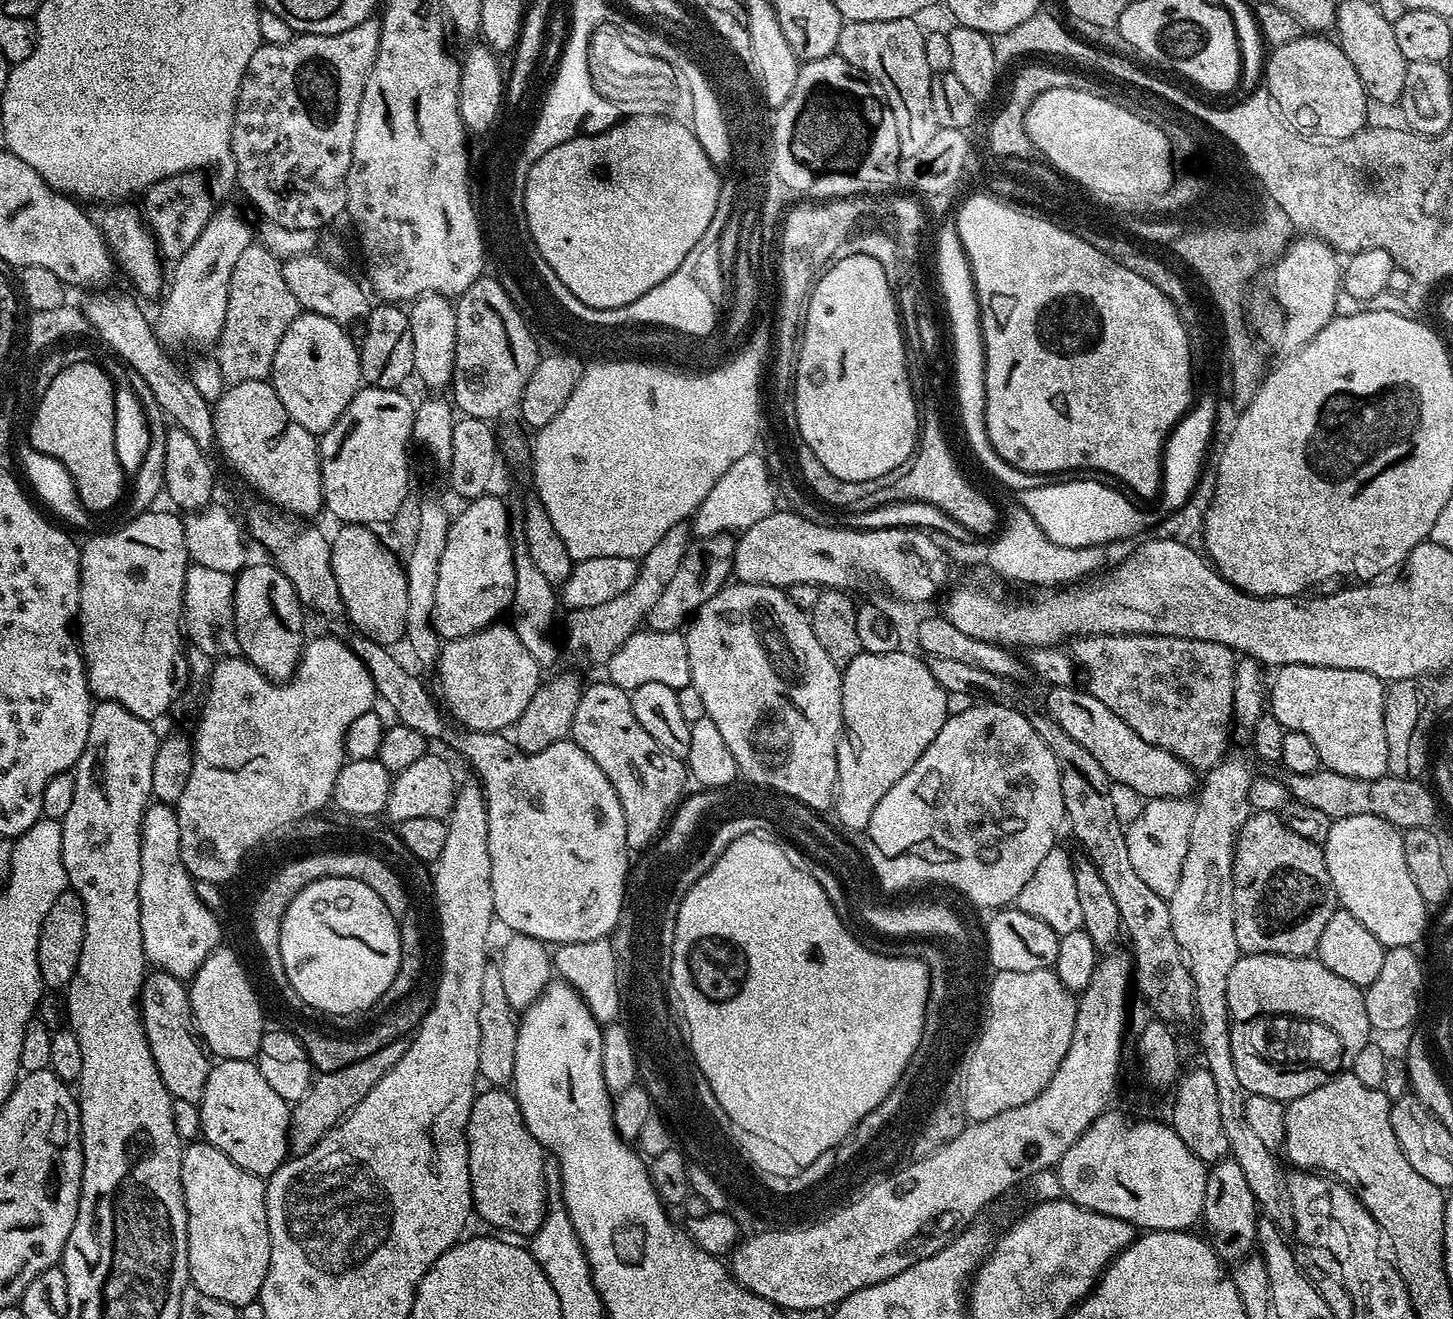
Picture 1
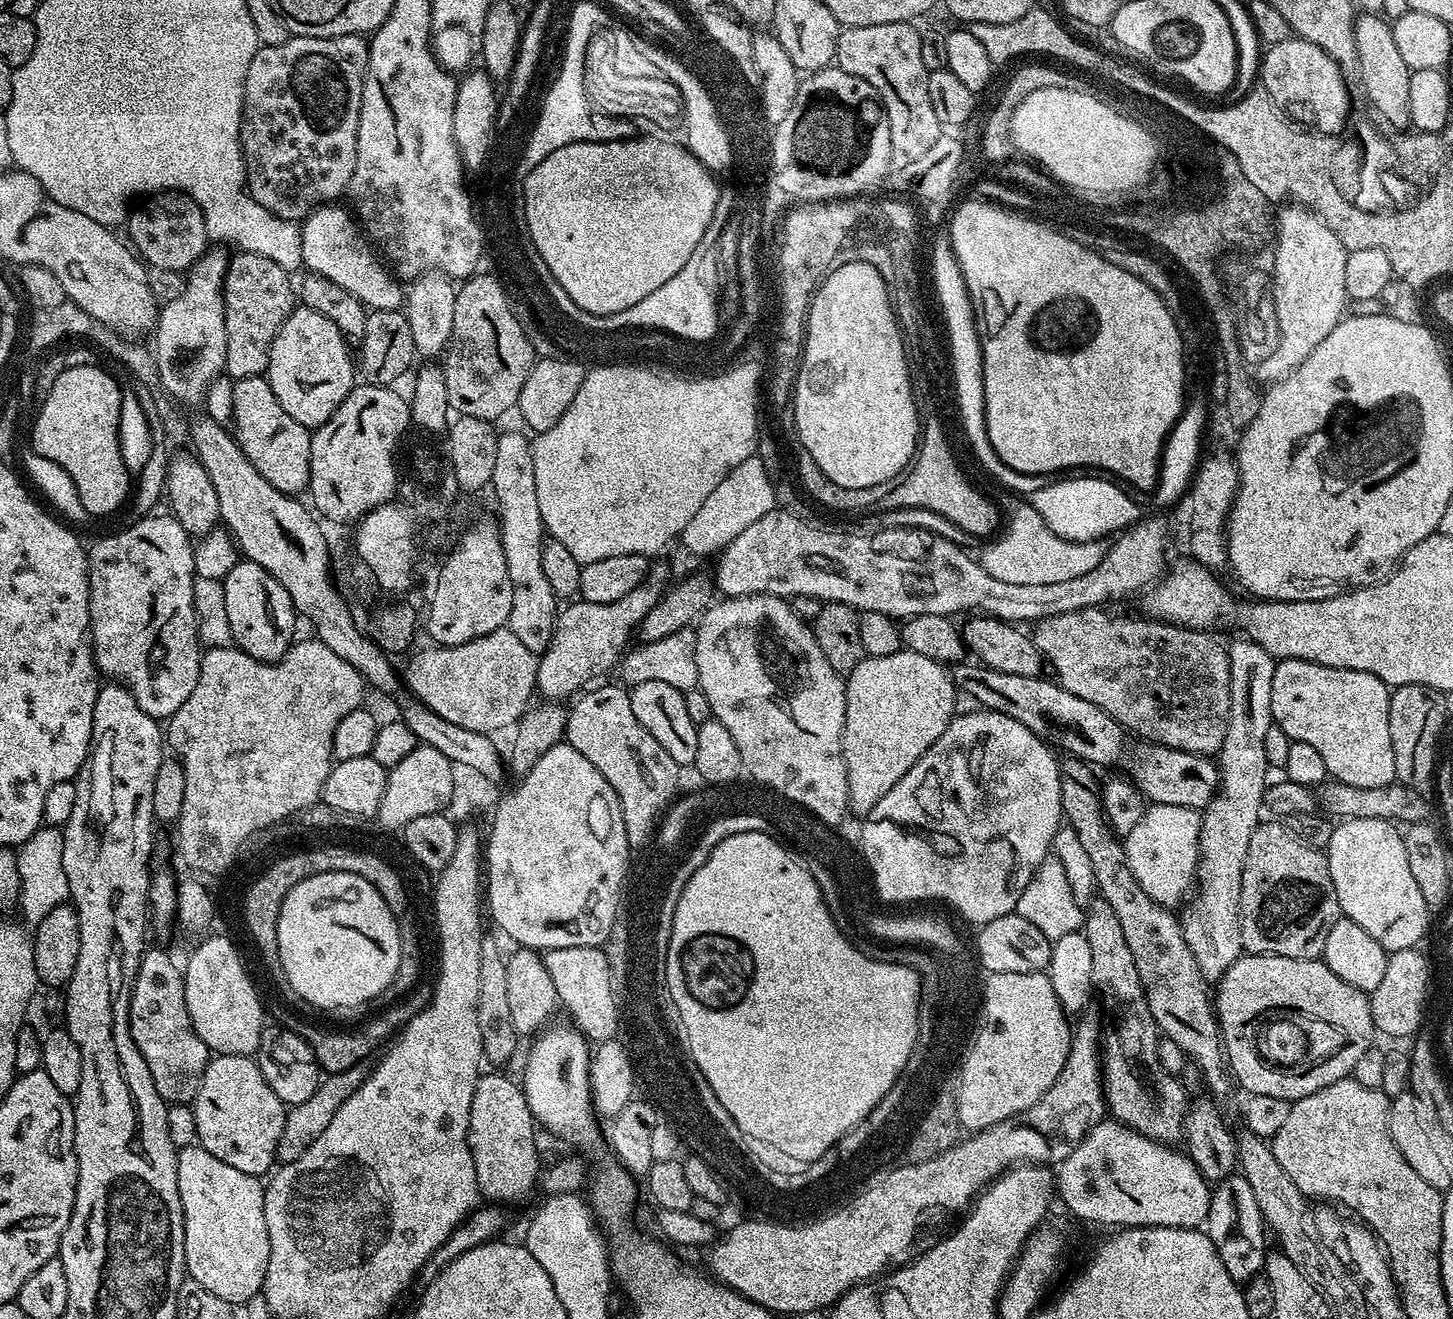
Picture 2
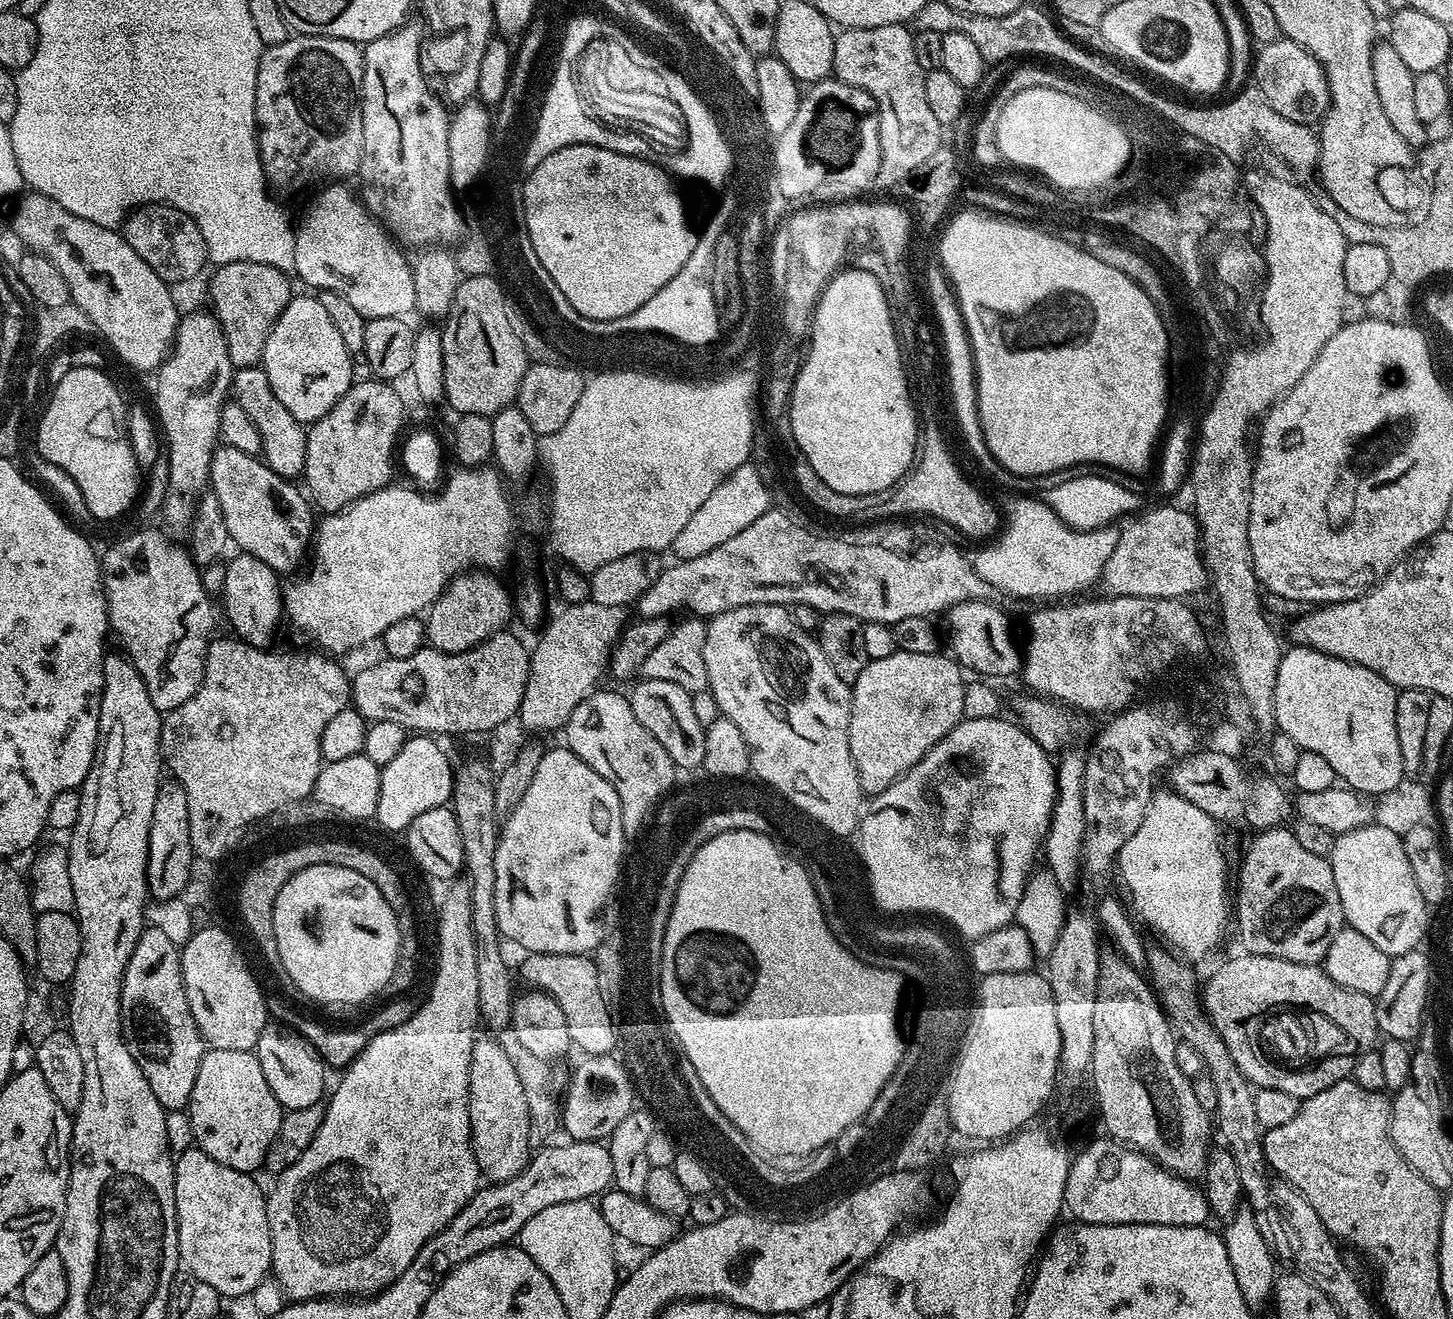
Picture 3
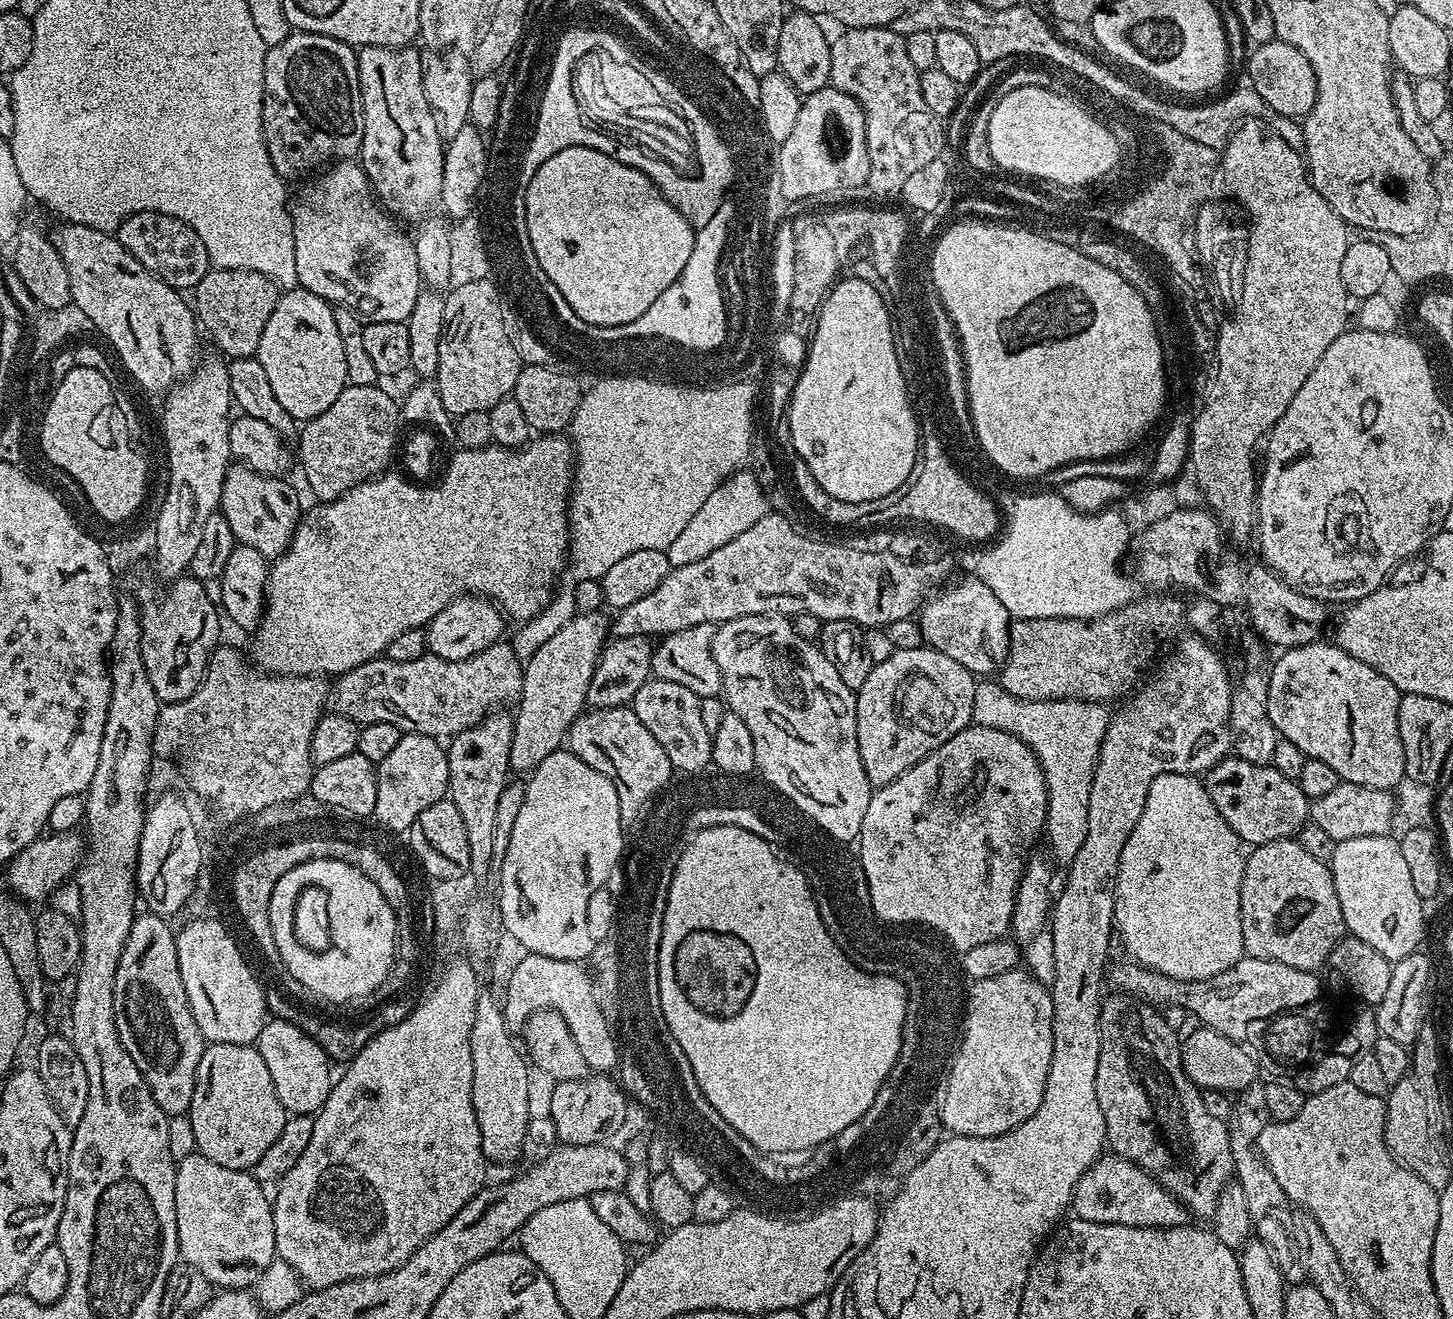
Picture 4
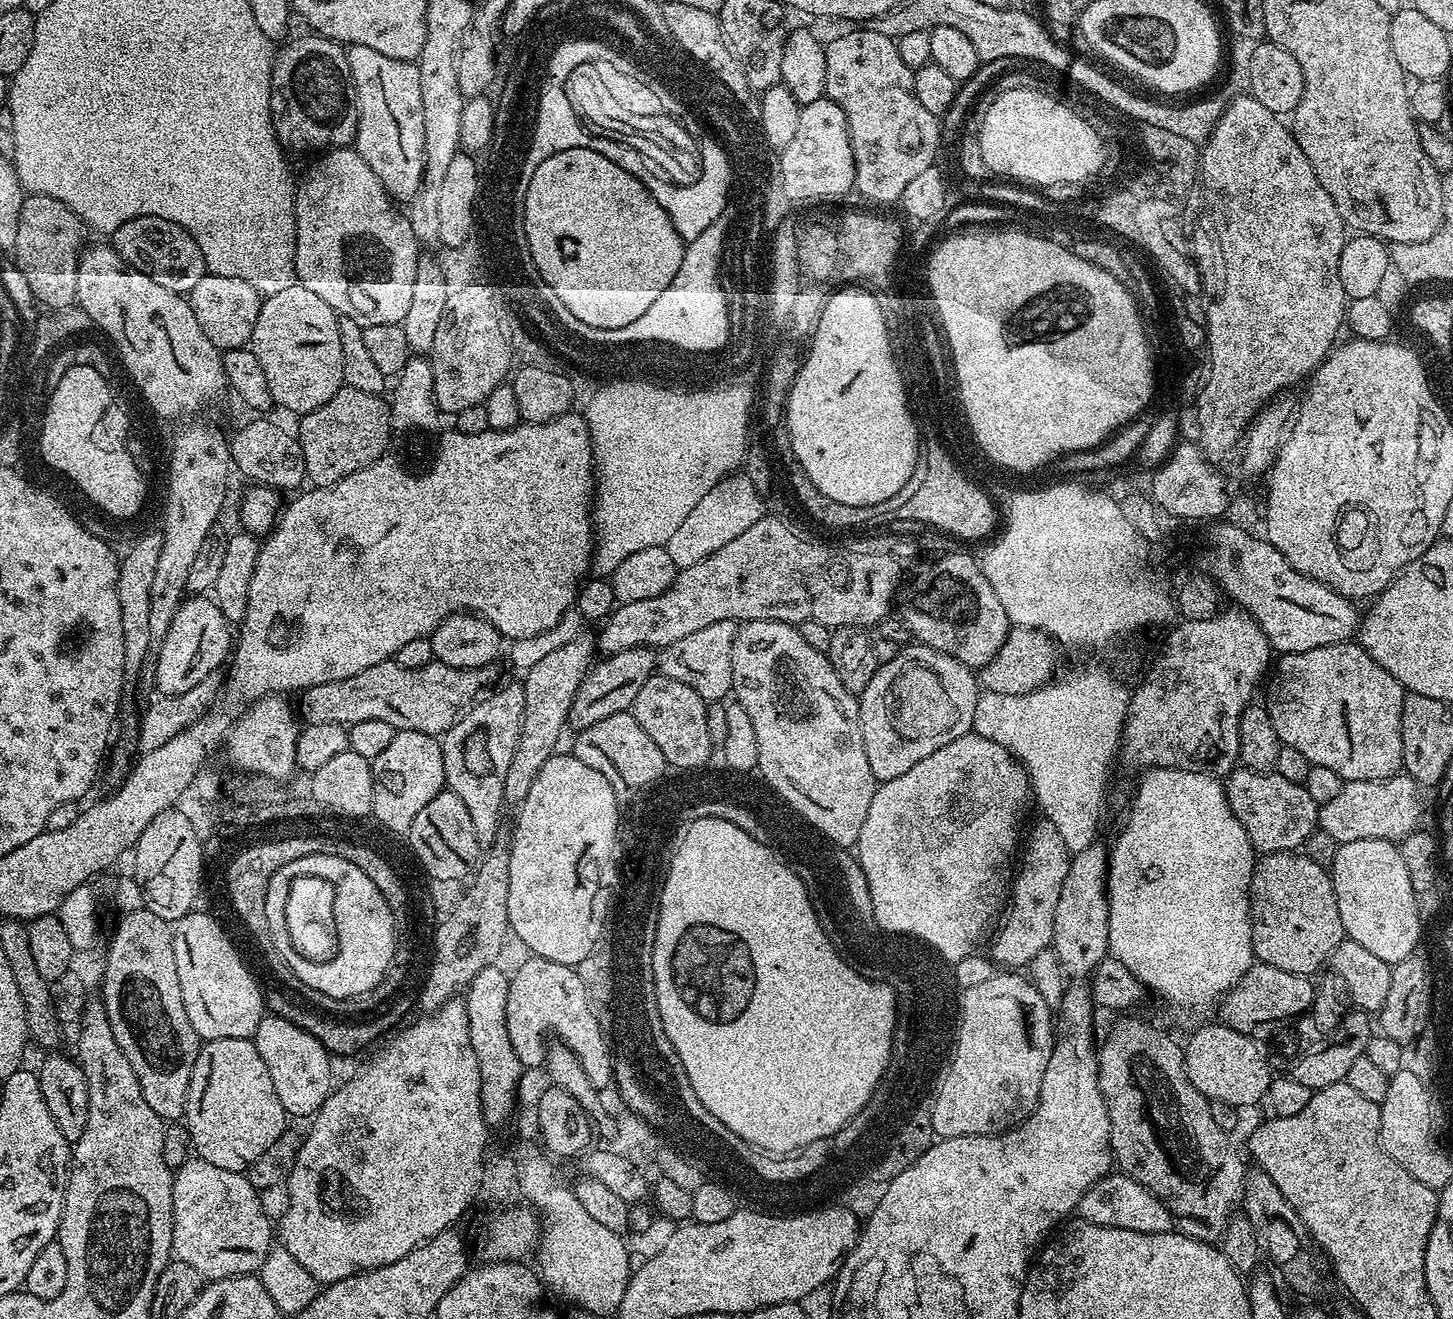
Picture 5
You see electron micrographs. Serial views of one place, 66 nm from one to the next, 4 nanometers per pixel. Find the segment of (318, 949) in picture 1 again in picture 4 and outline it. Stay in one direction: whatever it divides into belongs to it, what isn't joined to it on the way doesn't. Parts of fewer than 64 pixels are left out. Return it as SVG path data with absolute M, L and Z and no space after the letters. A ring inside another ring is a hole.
M307 860L302 862L302 866L294 866L282 878L278 878L278 886L274 886L274 894L270 894L270 906L268 907L268 929L274 934L274 946L278 948L278 954L281 955L282 962L294 978L299 978L309 988L315 988L323 996L337 997L341 1002L347 1000L356 1000L359 996L368 996L372 991L376 992L387 978L388 972L393 964L393 957L396 955L396 916L394 910L382 898L378 891L378 886L362 874L362 870L354 870L354 866L346 866L346 862L337 860Z

